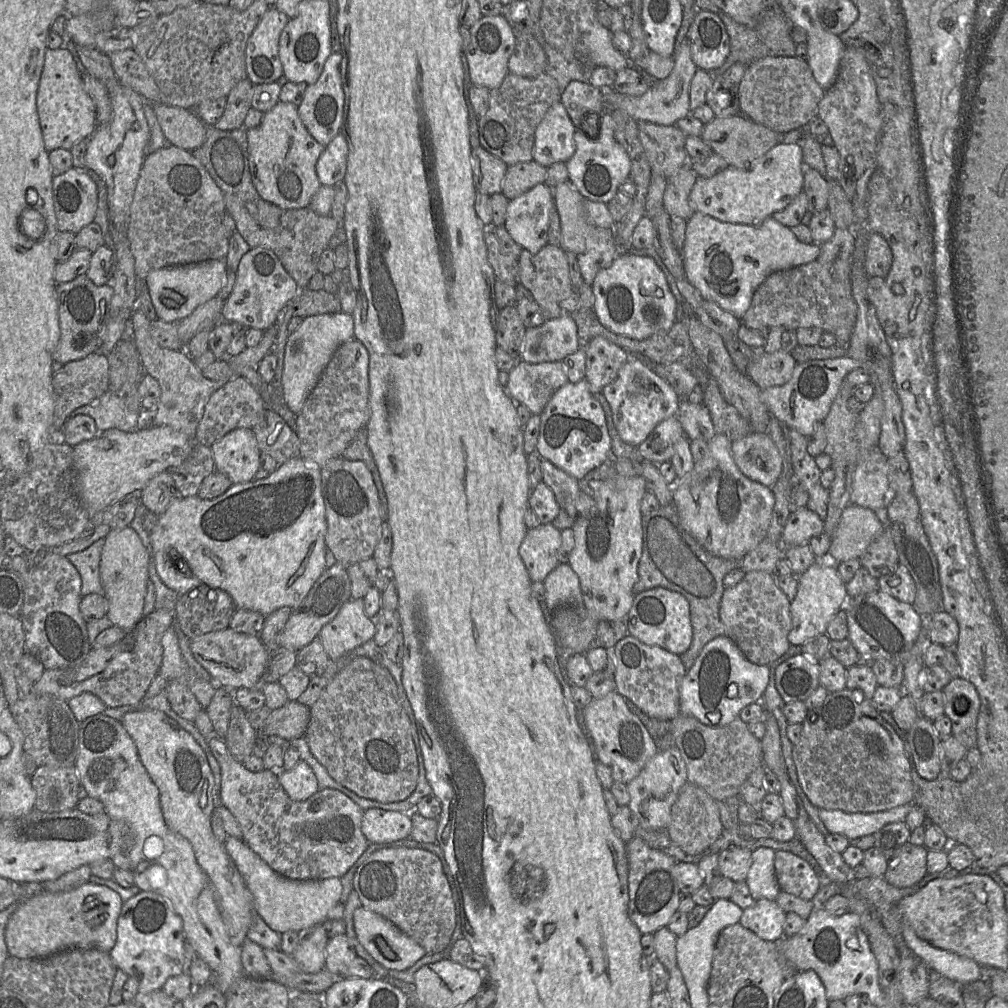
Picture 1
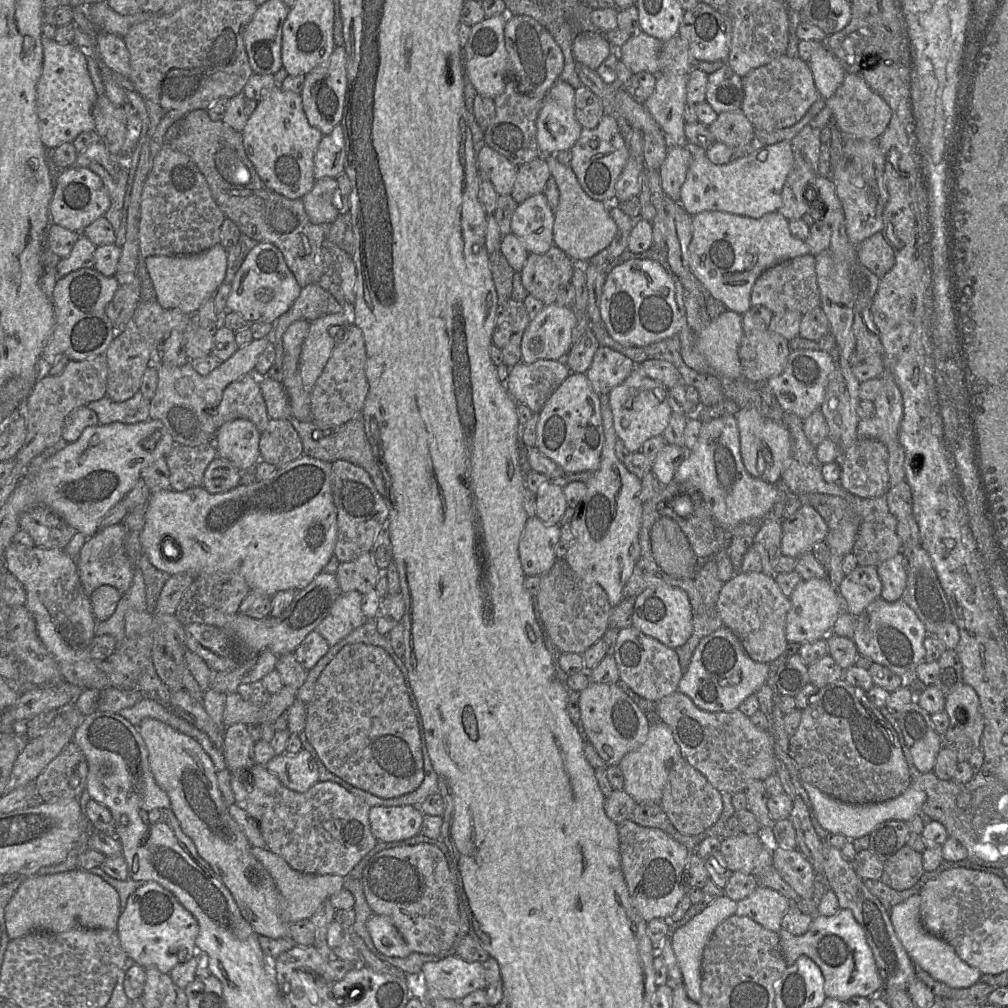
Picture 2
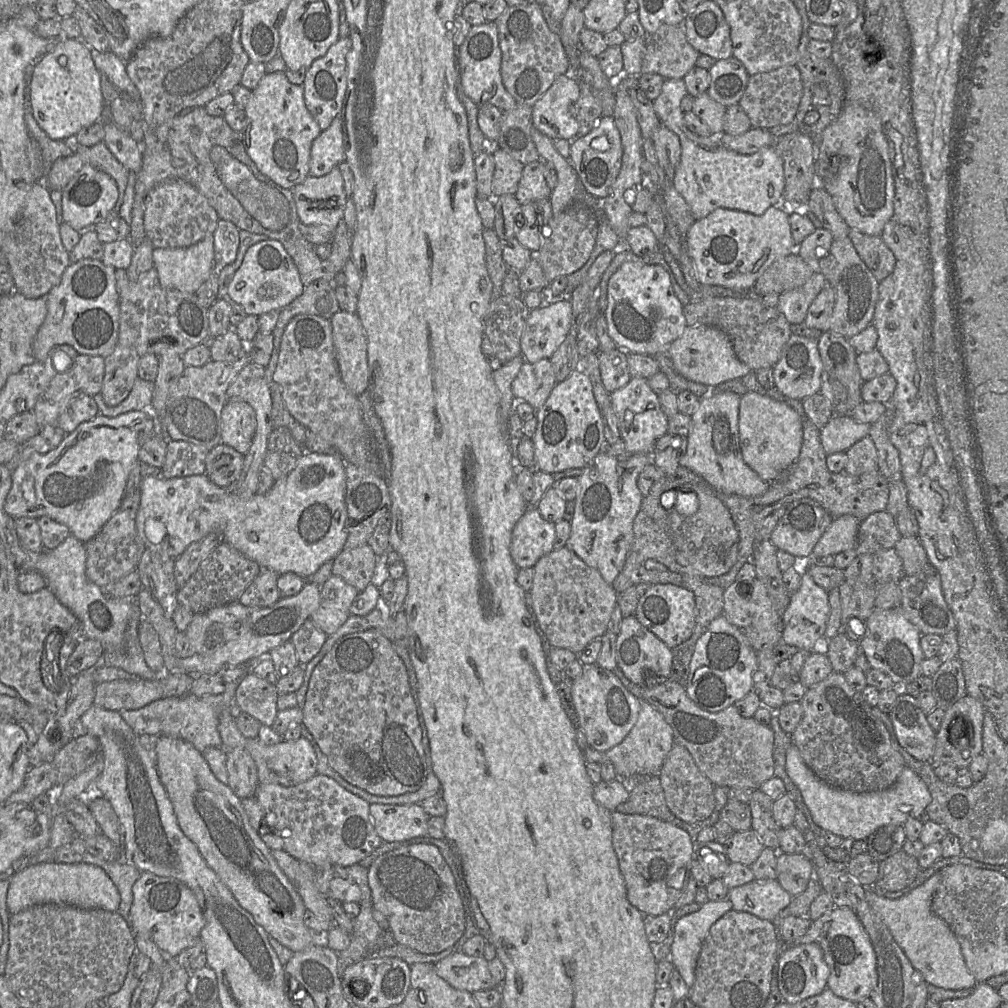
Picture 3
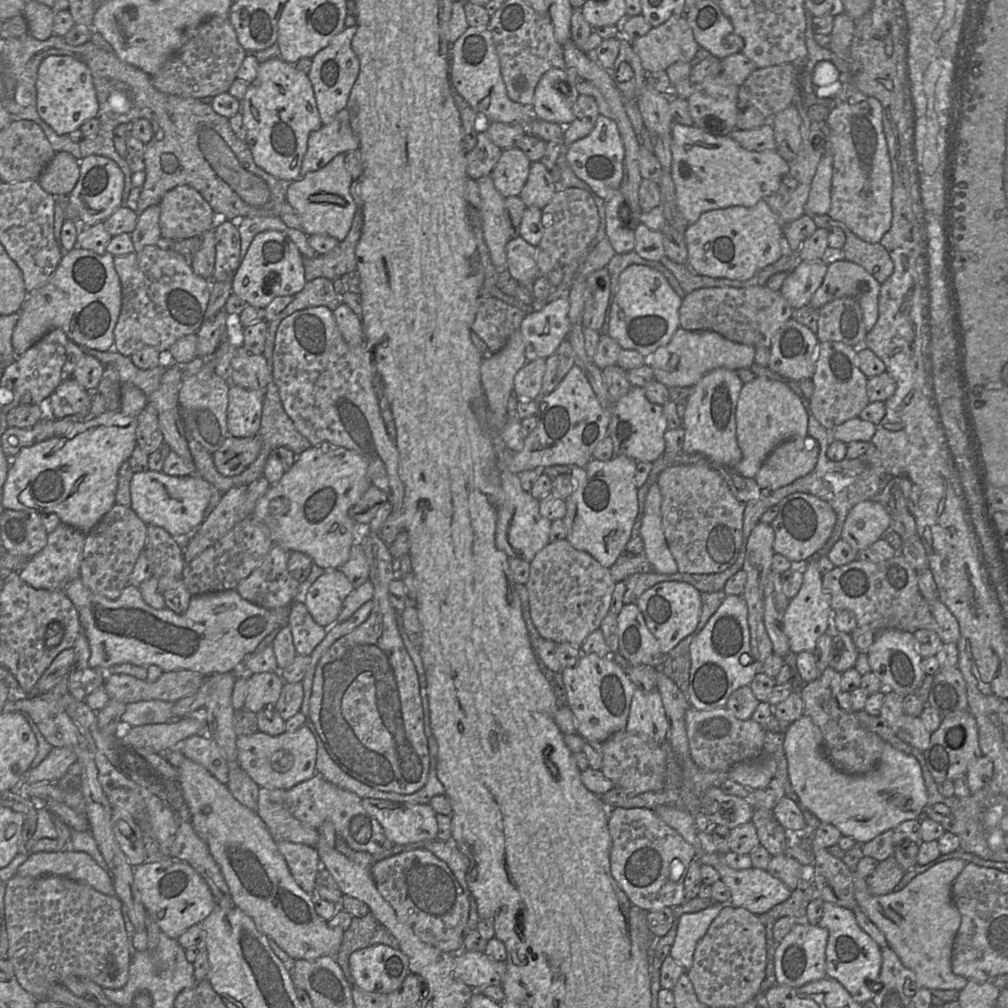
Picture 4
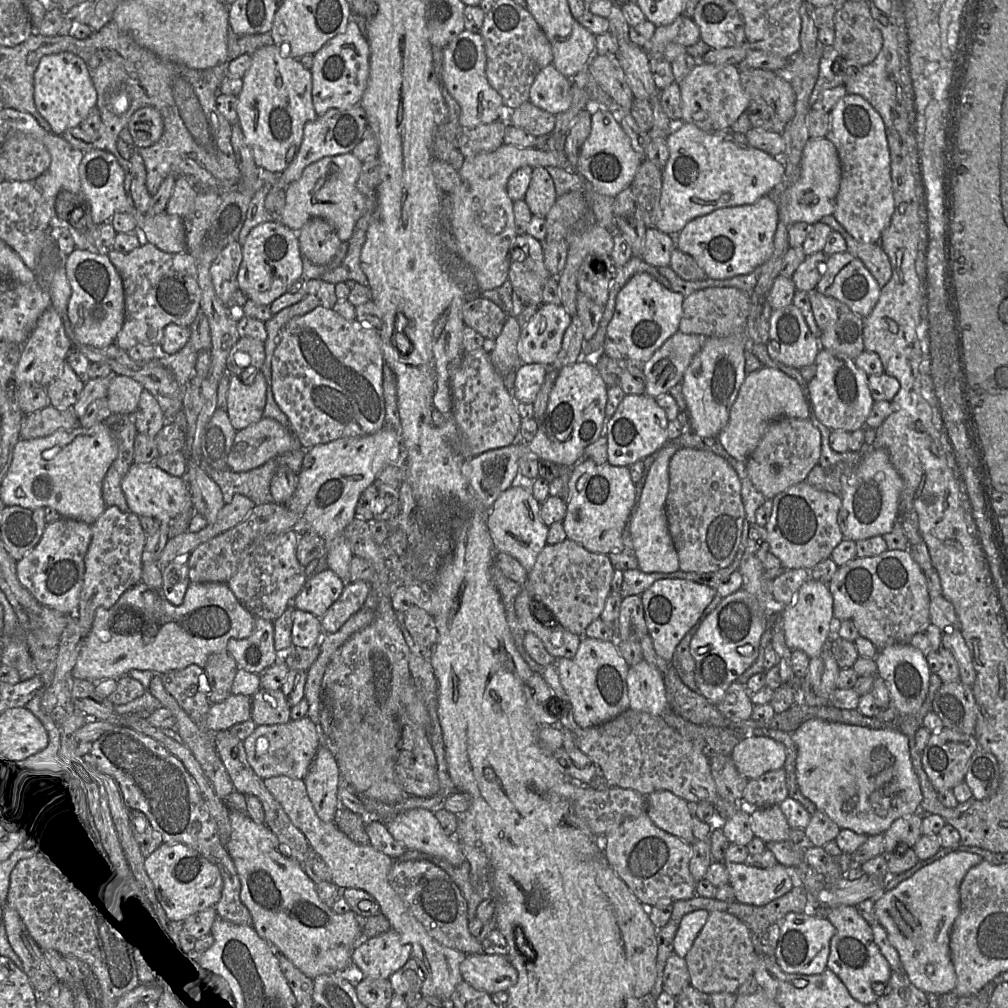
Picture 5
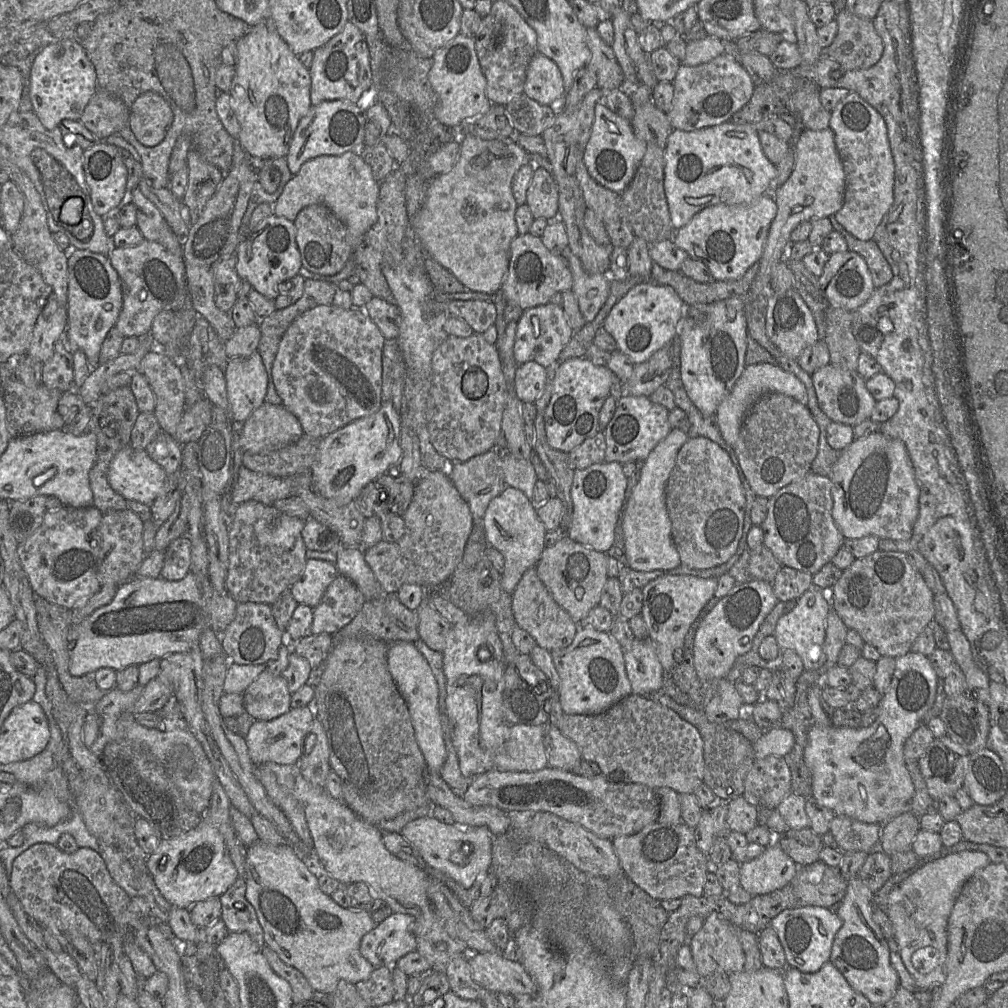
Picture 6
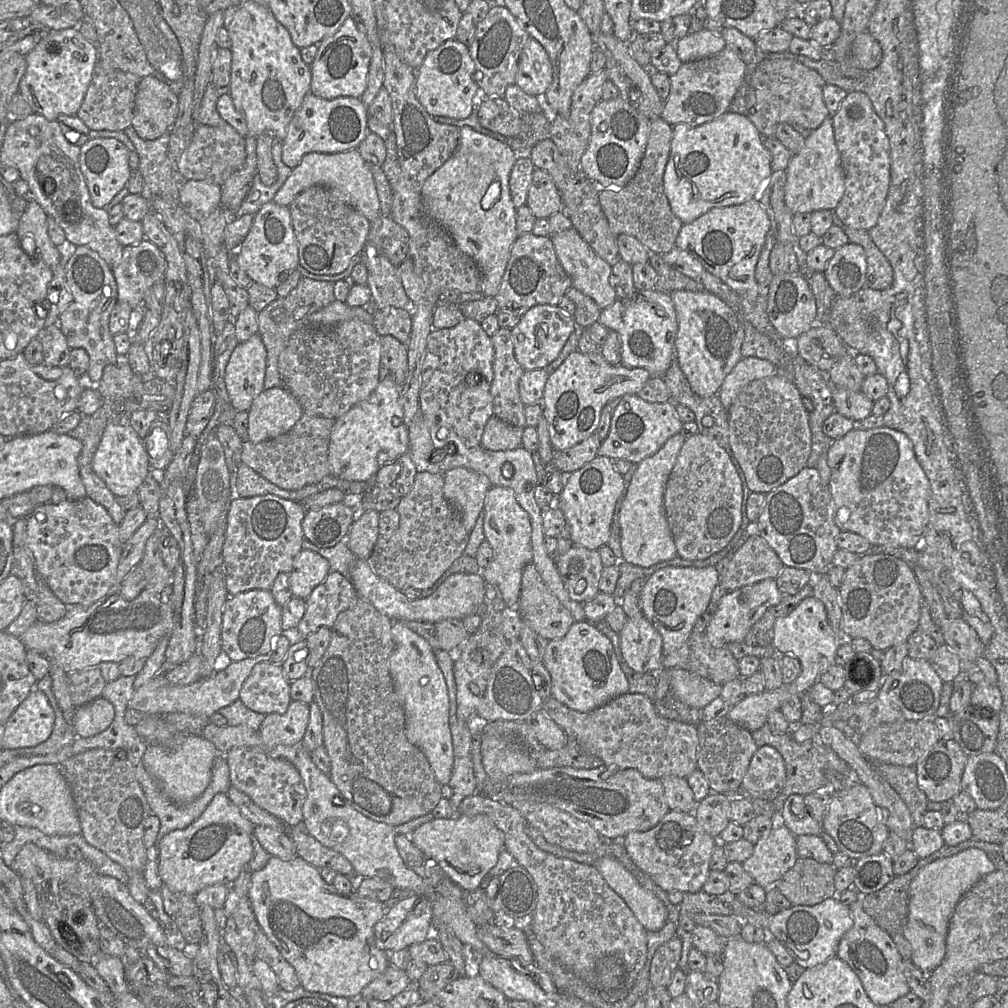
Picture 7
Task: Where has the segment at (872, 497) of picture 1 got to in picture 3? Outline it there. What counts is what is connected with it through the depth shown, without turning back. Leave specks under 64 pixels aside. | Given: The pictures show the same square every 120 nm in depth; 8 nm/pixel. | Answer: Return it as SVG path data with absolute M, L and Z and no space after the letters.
M866 436L846 451L844 471L853 476L879 472L878 454L873 440Z

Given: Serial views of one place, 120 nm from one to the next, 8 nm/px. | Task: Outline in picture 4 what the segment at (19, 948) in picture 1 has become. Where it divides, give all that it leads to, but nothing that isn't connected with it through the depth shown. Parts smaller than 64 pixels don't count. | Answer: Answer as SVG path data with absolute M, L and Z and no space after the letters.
M38 852L17 869L20 877L63 876L94 888L105 895L114 895L112 878L84 852Z

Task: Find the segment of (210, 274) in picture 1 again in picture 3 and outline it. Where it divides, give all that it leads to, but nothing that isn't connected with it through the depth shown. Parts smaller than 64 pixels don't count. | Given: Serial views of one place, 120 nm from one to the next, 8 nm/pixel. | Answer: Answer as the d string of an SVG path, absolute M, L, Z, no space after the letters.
M207 235L185 248L156 248L152 257L162 287L196 293L215 266L214 238Z

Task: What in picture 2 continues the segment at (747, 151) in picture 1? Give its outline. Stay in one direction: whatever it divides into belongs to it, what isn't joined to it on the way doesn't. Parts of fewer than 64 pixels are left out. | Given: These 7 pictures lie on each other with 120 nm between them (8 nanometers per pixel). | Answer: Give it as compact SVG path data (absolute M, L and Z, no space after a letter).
M741 109L723 112L708 127L715 141L734 148L751 148L755 143L755 128Z

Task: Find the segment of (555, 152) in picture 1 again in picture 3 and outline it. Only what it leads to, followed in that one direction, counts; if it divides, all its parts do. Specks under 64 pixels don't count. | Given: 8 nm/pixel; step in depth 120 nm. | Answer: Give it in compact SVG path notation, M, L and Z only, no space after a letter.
M570 68L556 77L553 84L532 106L532 124L551 139L574 140L579 124L569 107L580 95L581 83L571 75Z

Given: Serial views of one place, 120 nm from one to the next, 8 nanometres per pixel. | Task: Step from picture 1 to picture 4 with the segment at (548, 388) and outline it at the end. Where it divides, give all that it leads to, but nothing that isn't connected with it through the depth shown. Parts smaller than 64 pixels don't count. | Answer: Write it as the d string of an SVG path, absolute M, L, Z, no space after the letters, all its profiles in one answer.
M546 359L527 361L514 379L514 392L518 400L536 400L540 397L546 371Z

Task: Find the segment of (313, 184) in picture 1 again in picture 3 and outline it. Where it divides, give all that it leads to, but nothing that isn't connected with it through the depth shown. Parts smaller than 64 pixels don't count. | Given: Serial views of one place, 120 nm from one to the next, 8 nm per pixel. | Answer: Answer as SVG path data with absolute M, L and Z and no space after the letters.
M282 71L266 73L251 91L244 111L242 140L257 169L282 188L301 184L309 176L312 143L322 132L305 105L303 85L292 84Z

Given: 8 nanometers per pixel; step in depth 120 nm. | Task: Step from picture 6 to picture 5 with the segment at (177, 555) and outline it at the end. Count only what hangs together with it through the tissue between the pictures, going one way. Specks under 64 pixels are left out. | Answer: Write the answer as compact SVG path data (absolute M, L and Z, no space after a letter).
M190 554L177 556L162 570L161 592L173 605L180 605L183 602L190 583L189 556Z

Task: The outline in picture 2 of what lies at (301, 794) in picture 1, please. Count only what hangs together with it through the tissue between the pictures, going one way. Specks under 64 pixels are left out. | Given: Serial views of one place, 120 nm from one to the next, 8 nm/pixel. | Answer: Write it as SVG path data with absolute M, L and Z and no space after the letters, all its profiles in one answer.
M303 748L296 754L275 755L264 767L295 792L304 793L319 781L316 762Z

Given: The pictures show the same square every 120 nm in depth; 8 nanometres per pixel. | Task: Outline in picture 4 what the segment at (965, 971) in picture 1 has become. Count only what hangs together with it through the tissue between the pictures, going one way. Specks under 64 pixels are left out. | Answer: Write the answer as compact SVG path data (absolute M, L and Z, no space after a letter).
M951 859L940 862L927 871L914 877L902 890L885 895L873 895L869 892L865 878L853 873L855 899L858 906L885 936L888 946L896 953L902 964L913 971L918 982L930 989L961 991L969 980L954 974L951 956L955 935L961 924L961 914L952 899L952 884L967 862Z

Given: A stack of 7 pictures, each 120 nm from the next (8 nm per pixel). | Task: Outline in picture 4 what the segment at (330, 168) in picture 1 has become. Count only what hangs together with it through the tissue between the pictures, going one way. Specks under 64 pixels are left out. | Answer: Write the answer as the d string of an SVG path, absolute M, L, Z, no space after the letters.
M347 108L336 113L334 119L310 133L303 157L300 177L325 167L336 155L359 148L359 139L350 125Z

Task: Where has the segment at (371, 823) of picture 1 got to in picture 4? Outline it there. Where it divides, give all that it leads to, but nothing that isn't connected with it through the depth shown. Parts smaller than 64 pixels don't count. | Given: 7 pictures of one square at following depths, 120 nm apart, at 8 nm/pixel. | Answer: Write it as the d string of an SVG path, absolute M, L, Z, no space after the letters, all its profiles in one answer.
M362 798L365 811L377 819L386 837L396 845L437 839L436 812L429 804Z

